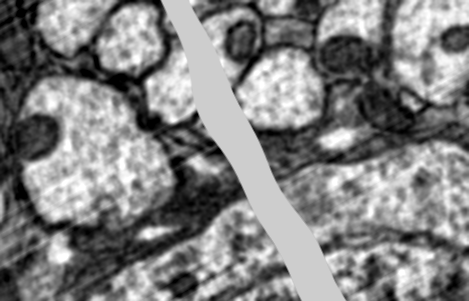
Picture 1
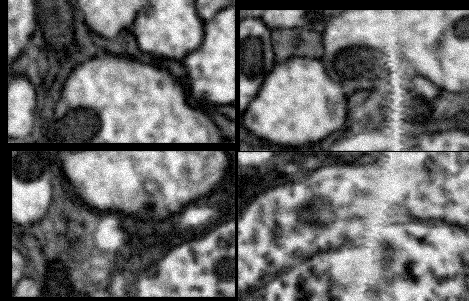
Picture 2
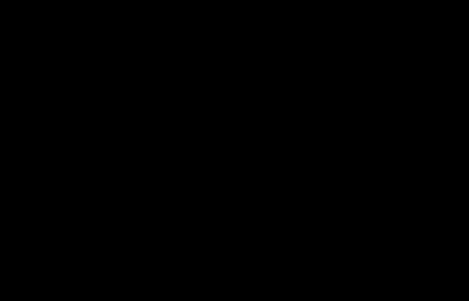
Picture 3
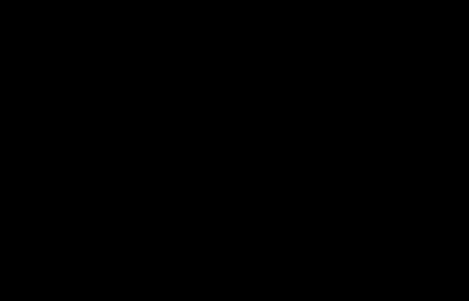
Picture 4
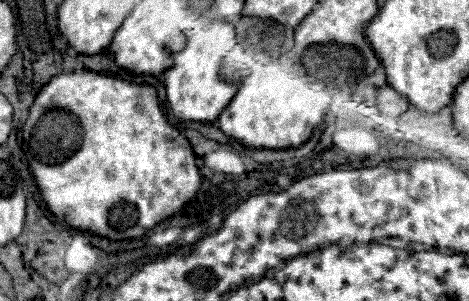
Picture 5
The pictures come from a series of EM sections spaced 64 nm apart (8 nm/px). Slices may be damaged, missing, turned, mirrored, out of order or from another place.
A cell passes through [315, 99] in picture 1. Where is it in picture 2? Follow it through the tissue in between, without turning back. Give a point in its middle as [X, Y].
[301, 104]

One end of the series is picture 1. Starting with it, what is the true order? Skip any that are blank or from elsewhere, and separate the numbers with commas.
1, 2, 5

